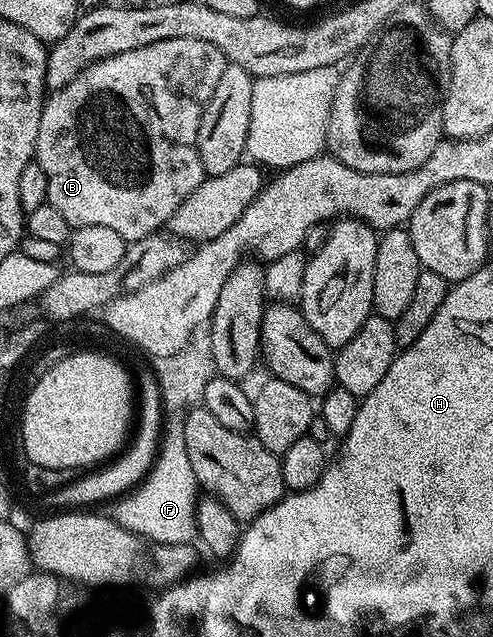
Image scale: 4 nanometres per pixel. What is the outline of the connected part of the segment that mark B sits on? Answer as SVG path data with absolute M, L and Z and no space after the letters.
M162 39L162 43L150 43L150 47L138 47L138 51L122 51L122 55L96 61L83 69L70 83L66 83L66 87L55 90L44 102L42 119L38 123L38 139L34 158L42 167L42 171L46 171L47 204L58 207L62 219L66 219L66 223L72 229L110 227L118 231L118 235L122 235L122 239L129 243L159 234L163 230L160 228L163 225L165 228L171 222L174 211L182 207L184 200L205 179L202 159L198 155L196 146L198 127L210 95L214 95L214 87L218 87L218 79L222 79L225 64L222 51L218 51L218 47L210 43L204 43L202 39Z

